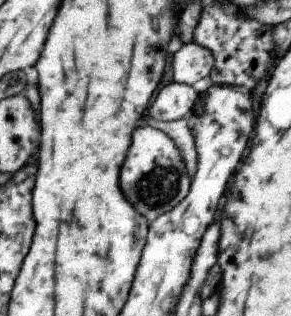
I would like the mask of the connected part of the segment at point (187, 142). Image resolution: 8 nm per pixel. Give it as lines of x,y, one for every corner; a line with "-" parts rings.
151,117
147,120
147,125
163,131
175,143
179,149
183,161
185,161
185,169
187,175
193,178
195,171
197,171
197,151
192,133
187,127
188,119
177,119
177,121
157,121

